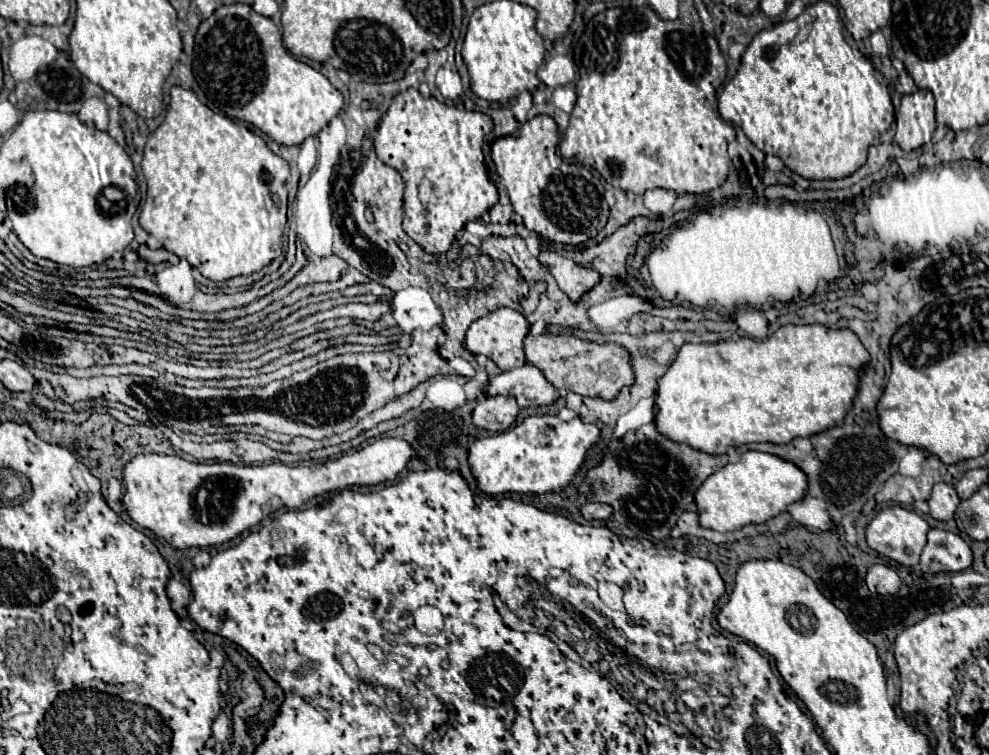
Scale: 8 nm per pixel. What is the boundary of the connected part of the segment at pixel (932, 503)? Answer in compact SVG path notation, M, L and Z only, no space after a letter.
M936 484L928 500L930 516L936 520L950 520L960 504L960 498L952 484Z

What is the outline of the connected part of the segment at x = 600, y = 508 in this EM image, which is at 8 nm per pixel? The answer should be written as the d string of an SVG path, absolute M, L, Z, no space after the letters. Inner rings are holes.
M590 502L590 504L582 506L582 516L586 520L606 520L612 516L612 506L600 504L600 502Z

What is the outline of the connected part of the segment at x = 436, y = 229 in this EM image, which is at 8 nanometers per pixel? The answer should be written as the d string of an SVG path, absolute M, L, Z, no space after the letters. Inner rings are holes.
M414 88L400 92L392 100L388 112L384 114L380 126L374 134L376 156L384 164L388 164L400 172L400 176L406 184L402 228L426 252L430 252L430 254L448 252L448 248L456 240L456 232L462 230L466 222L480 218L484 212L488 212L498 202L498 192L496 192L494 182L486 174L484 154L482 154L484 136L492 132L492 126L494 126L492 118L482 114L482 112L468 112L468 110L458 110L454 106L446 106L432 96L424 98ZM422 178L428 178L432 184L432 192L430 192L430 198L426 202L422 202L418 196L418 186L420 186Z

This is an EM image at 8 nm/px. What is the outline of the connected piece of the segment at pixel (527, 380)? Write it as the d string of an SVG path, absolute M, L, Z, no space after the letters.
M532 364L498 374L488 382L488 396L514 396L522 408L528 406L548 406L558 400L556 388L546 380L546 376Z

